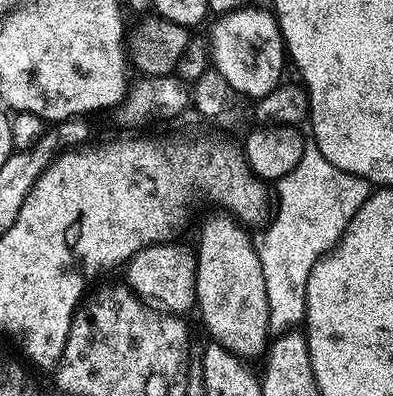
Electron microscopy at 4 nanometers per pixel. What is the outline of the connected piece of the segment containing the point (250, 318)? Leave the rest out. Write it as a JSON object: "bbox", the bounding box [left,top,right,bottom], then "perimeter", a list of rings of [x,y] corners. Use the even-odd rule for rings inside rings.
{"bbox":[196,216,270,358],"perimeter":[[[221,216],[212,220],[200,232],[200,246],[196,255],[196,304],[204,319],[204,328],[212,335],[215,343],[221,344],[227,352],[241,358],[265,355],[270,343],[268,326],[268,299],[266,278],[262,274],[262,262],[258,262],[256,245],[249,229],[235,219]]]}

